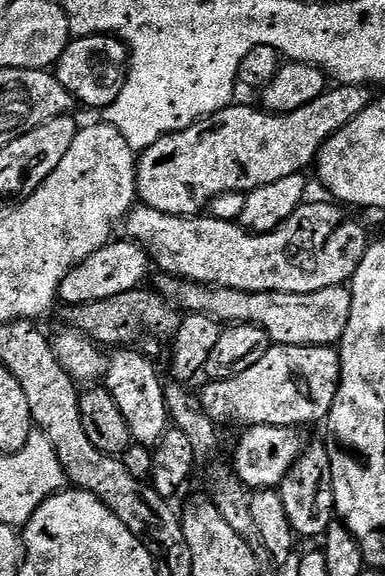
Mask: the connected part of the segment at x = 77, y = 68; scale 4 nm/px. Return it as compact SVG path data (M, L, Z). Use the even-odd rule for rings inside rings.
M78 36L70 39L67 50L63 50L55 65L55 75L78 105L112 109L129 78L129 49L116 36Z

